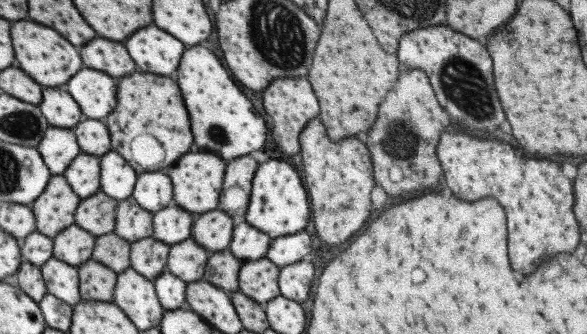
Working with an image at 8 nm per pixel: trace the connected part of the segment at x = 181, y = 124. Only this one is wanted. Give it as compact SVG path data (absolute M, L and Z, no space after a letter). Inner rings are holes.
M133 72L133 74L121 78L119 88L117 88L117 106L105 118L105 124L107 124L109 138L111 138L110 150L121 154L131 167L133 167L133 163L129 144L131 144L133 136L141 136L141 134L153 136L165 150L163 166L173 164L193 144L191 132L189 132L189 116L181 102L177 84L173 80L169 80L167 76L155 76L155 74L147 76L147 74Z

